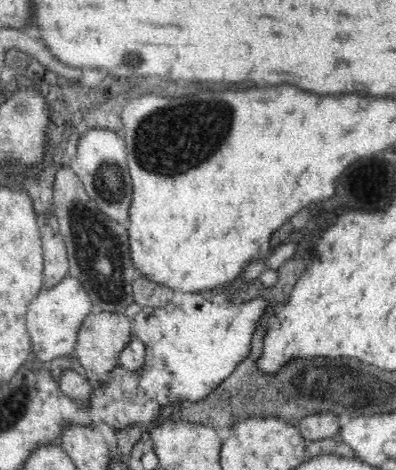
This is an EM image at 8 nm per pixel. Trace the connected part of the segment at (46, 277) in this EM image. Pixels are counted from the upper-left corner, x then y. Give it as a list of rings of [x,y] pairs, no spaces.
[[[42,222],[40,240],[43,252],[43,286],[50,288],[67,277],[69,272],[68,251],[62,235]]]

